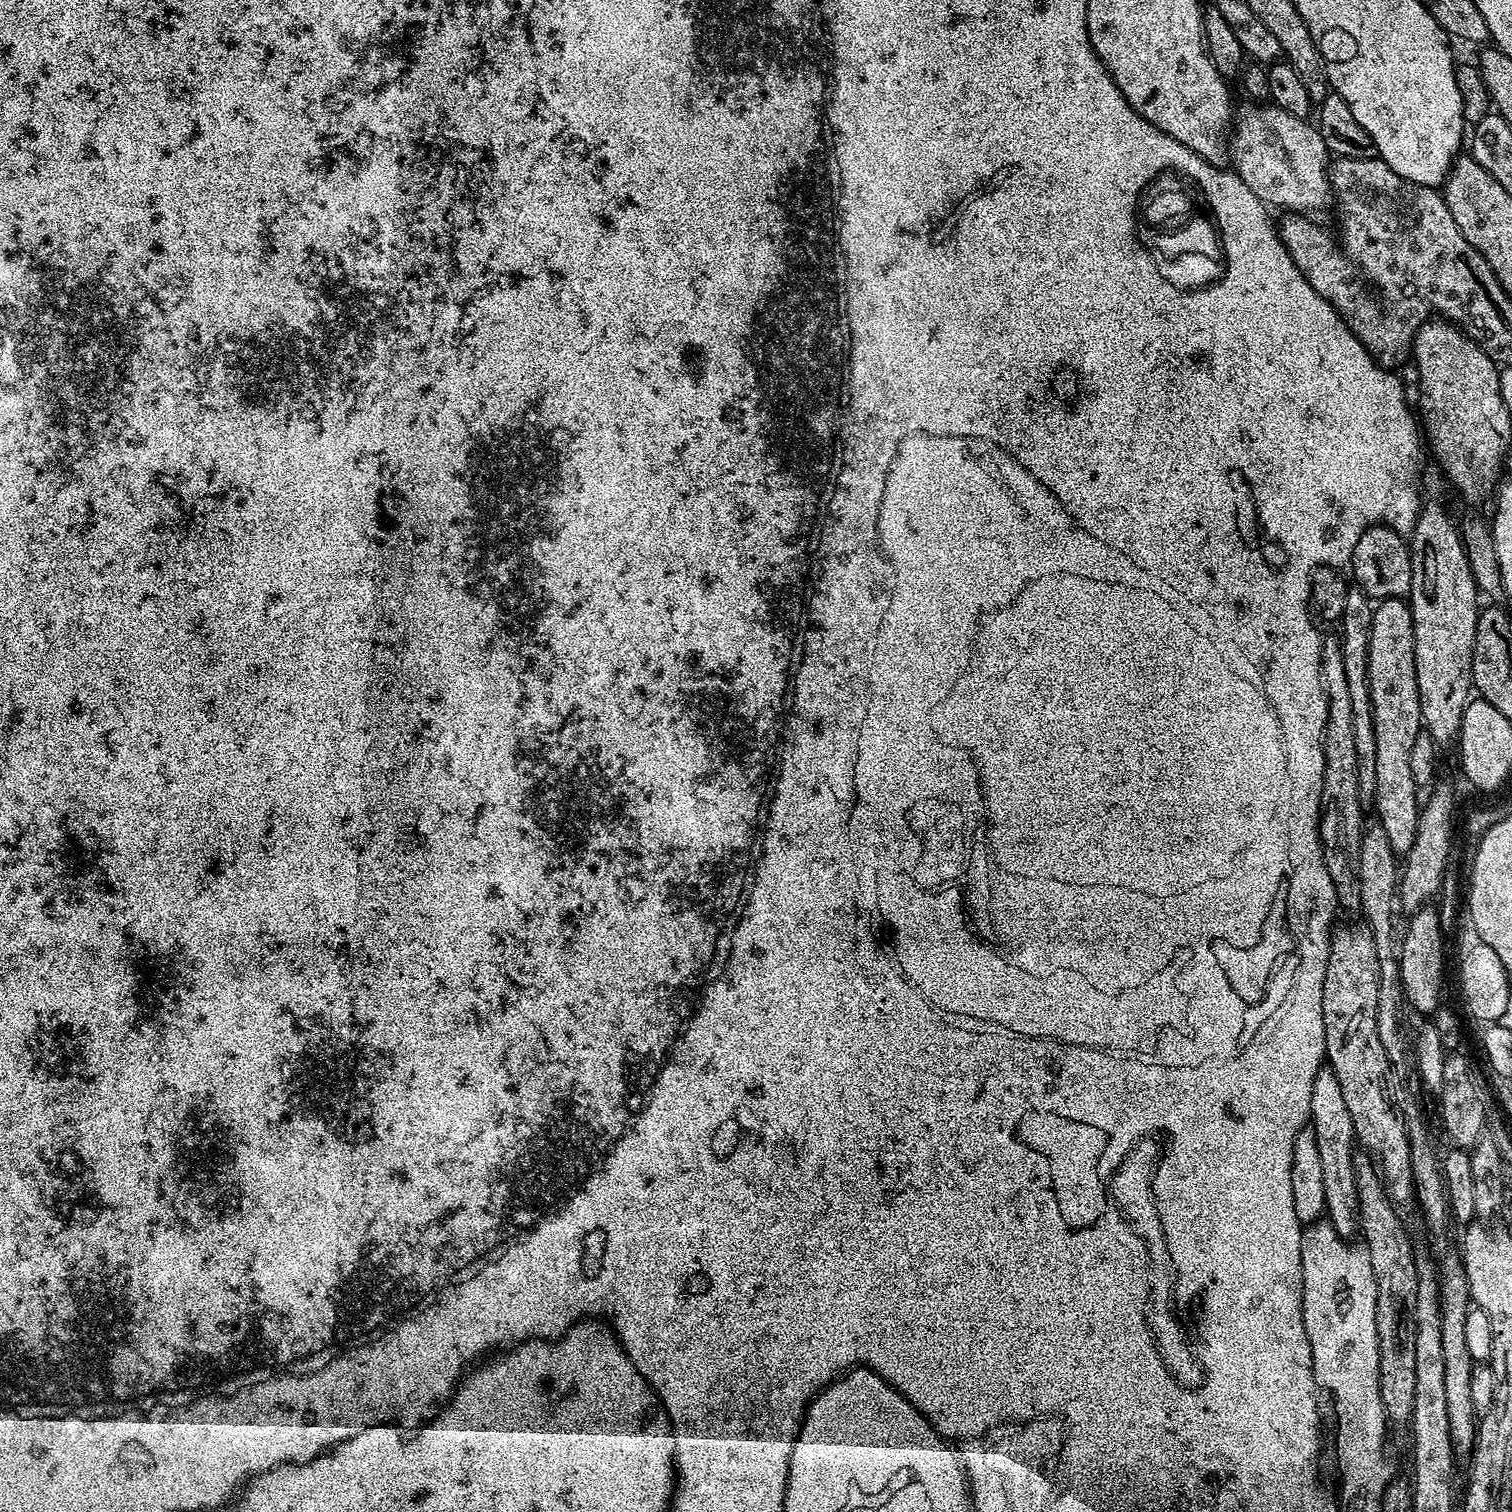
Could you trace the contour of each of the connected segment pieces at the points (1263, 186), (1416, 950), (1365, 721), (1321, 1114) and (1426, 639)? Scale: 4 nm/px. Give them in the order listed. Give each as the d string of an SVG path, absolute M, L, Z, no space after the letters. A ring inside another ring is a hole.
M1247 102L1235 109L1234 123L1230 129L1230 164L1237 176L1258 194L1265 206L1288 208L1294 214L1316 214L1324 212L1334 200L1330 179L1330 153L1315 123L1294 118L1286 110L1271 102Z
M1425 906L1408 918L1408 929L1403 929L1398 944L1400 954L1400 989L1403 999L1416 1012L1432 1014L1442 1004L1440 991L1444 988L1444 940L1440 914L1435 907Z
M1358 586L1348 589L1345 598L1344 615L1338 621L1340 633L1338 639L1344 655L1346 678L1350 686L1350 702L1354 706L1354 751L1358 754L1358 794L1361 805L1368 806L1376 798L1376 779L1378 762L1374 750L1374 714L1370 700L1370 682L1368 681L1368 651L1370 650L1370 622L1372 621L1373 601Z
M1321 1066L1314 1078L1314 1090L1310 1092L1310 1127L1318 1142L1318 1155L1322 1161L1322 1183L1326 1186L1326 1216L1332 1229L1339 1236L1352 1238L1360 1227L1360 1206L1358 1204L1358 1186L1354 1174L1354 1158L1358 1155L1358 1141L1354 1122L1350 1118L1350 1110L1346 1110L1346 1101L1342 1098L1342 1086L1338 1086L1338 1078L1334 1078L1331 1068Z
M1425 503L1423 507L1421 507L1420 517L1416 519L1416 524L1412 527L1410 533L1410 551L1412 553L1412 589L1408 591L1406 599L1412 606L1412 617L1414 618L1414 666L1416 667L1416 677L1418 678L1418 702L1420 703L1420 719L1422 721L1422 728L1423 731L1430 734L1430 738L1438 746L1444 746L1444 744L1455 745L1460 735L1464 708L1468 704L1468 701L1474 692L1472 687L1474 638L1476 637L1476 623L1480 617L1482 600L1476 591L1474 574L1470 570L1470 562L1466 558L1464 543L1460 540L1460 530L1457 521L1453 519L1453 517L1452 520L1448 517L1448 512L1442 505Z

